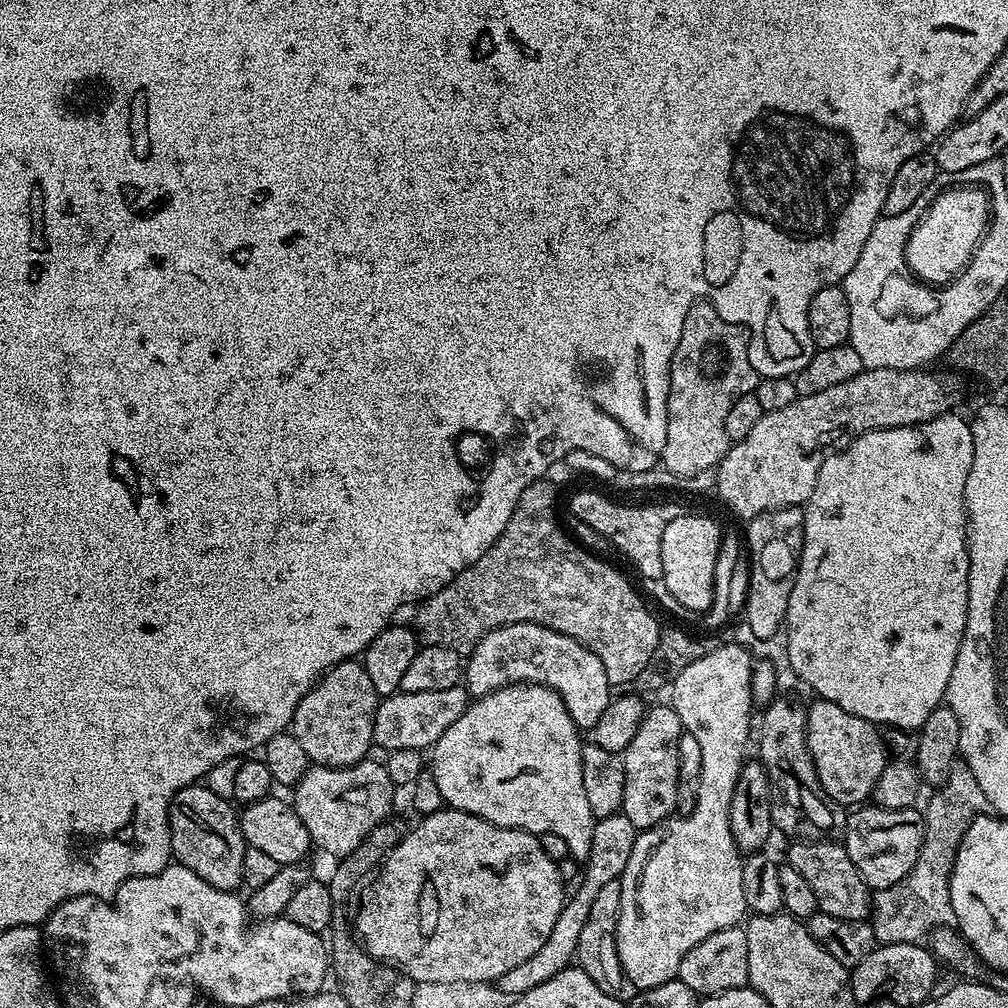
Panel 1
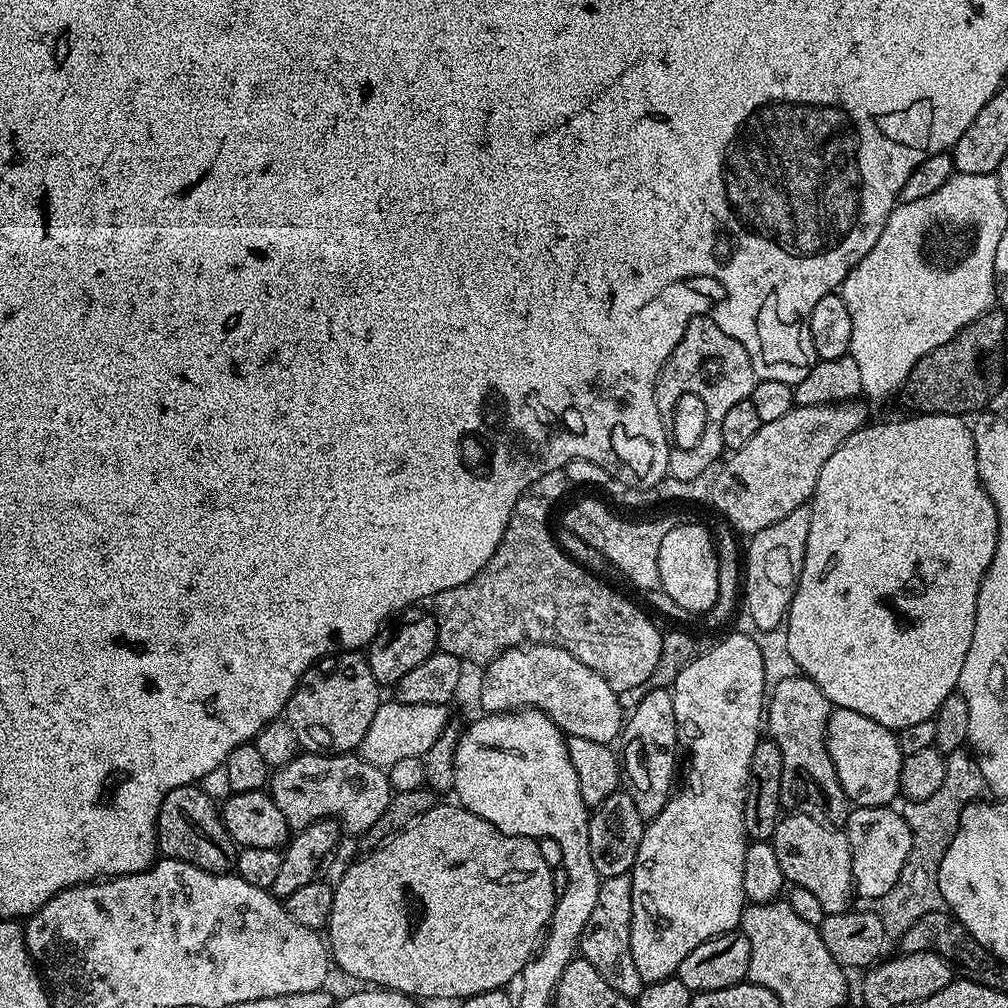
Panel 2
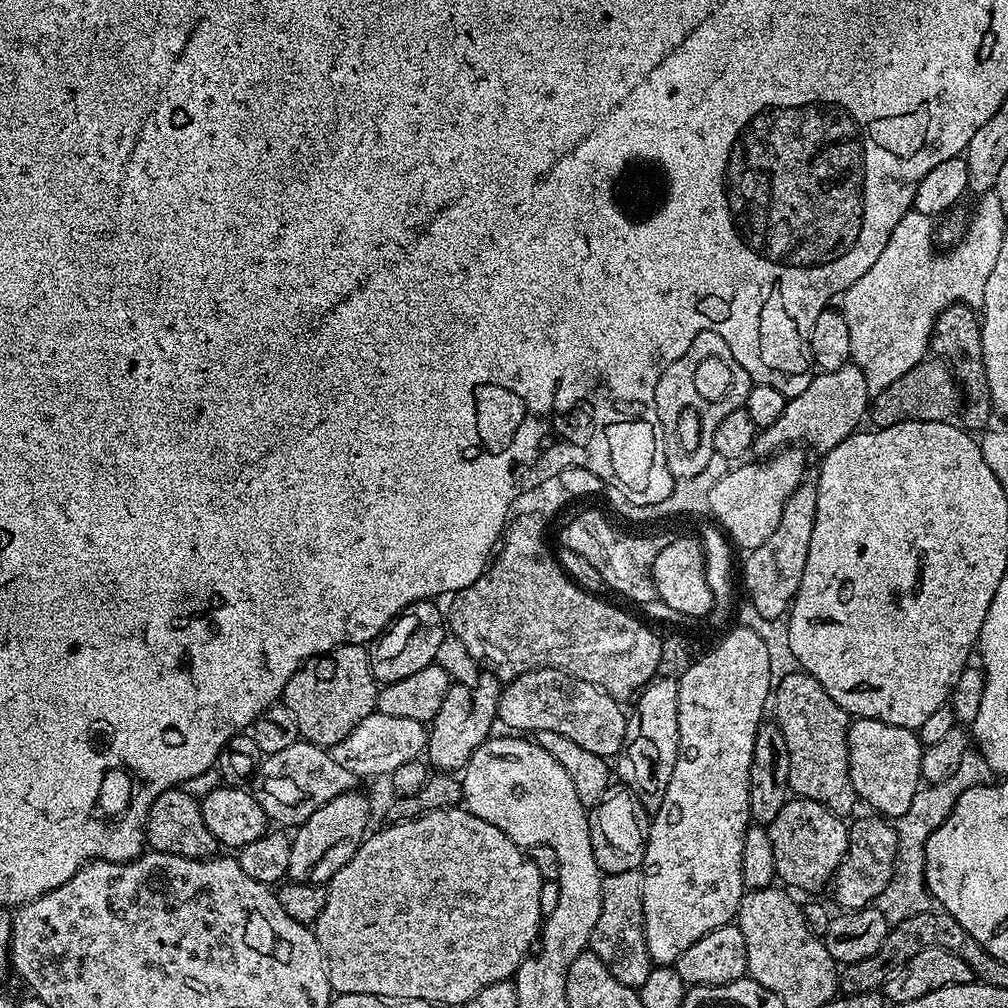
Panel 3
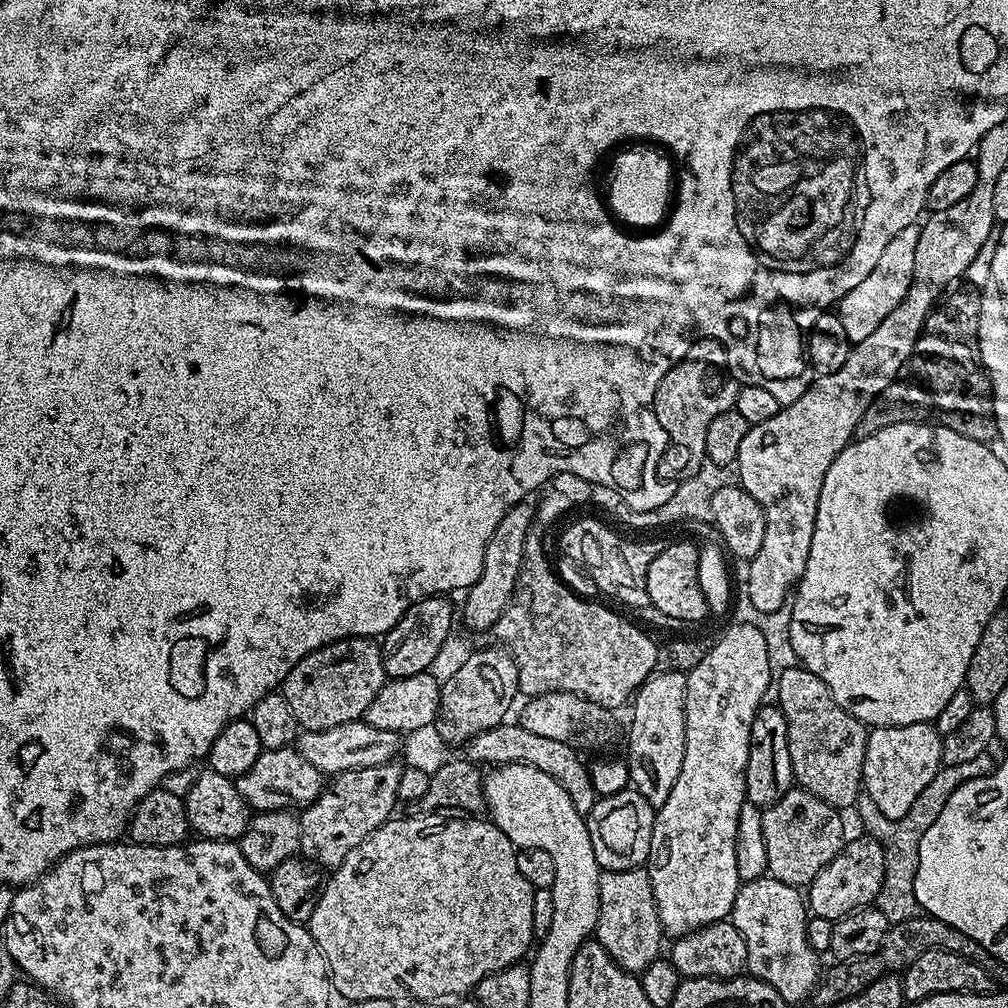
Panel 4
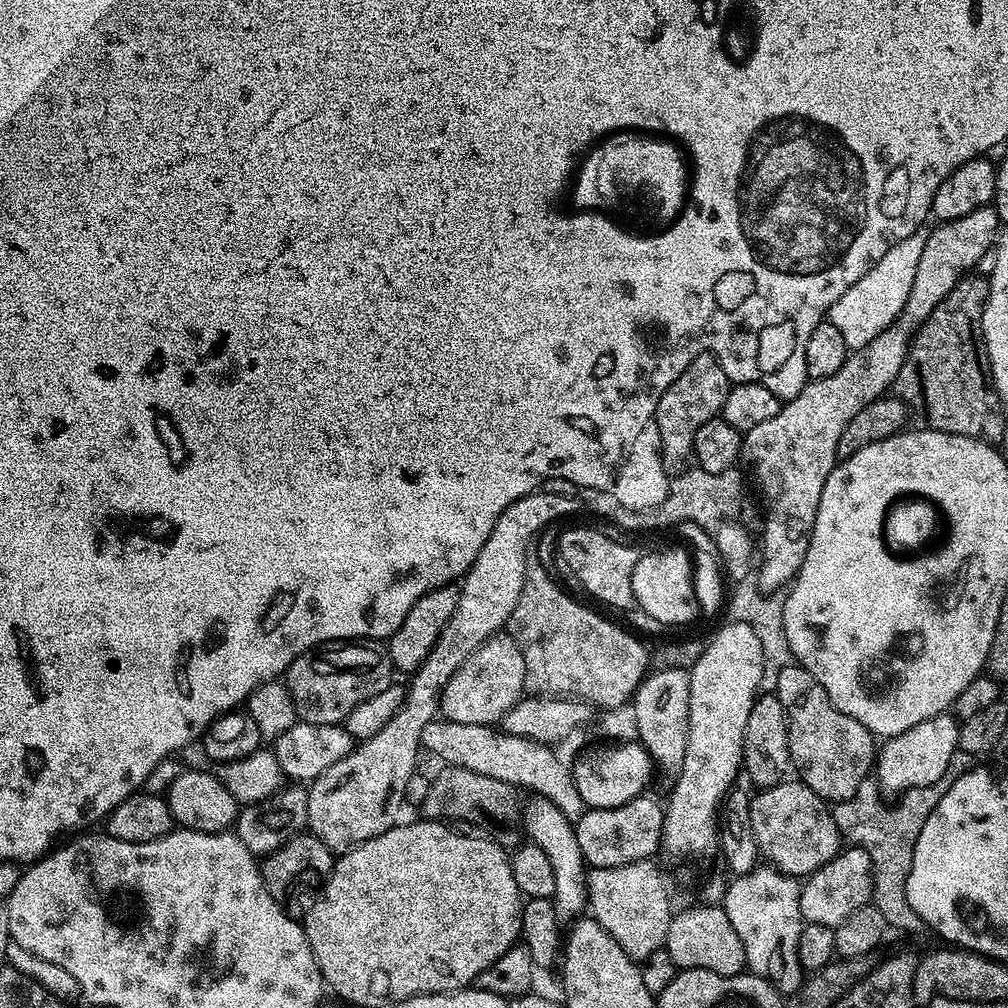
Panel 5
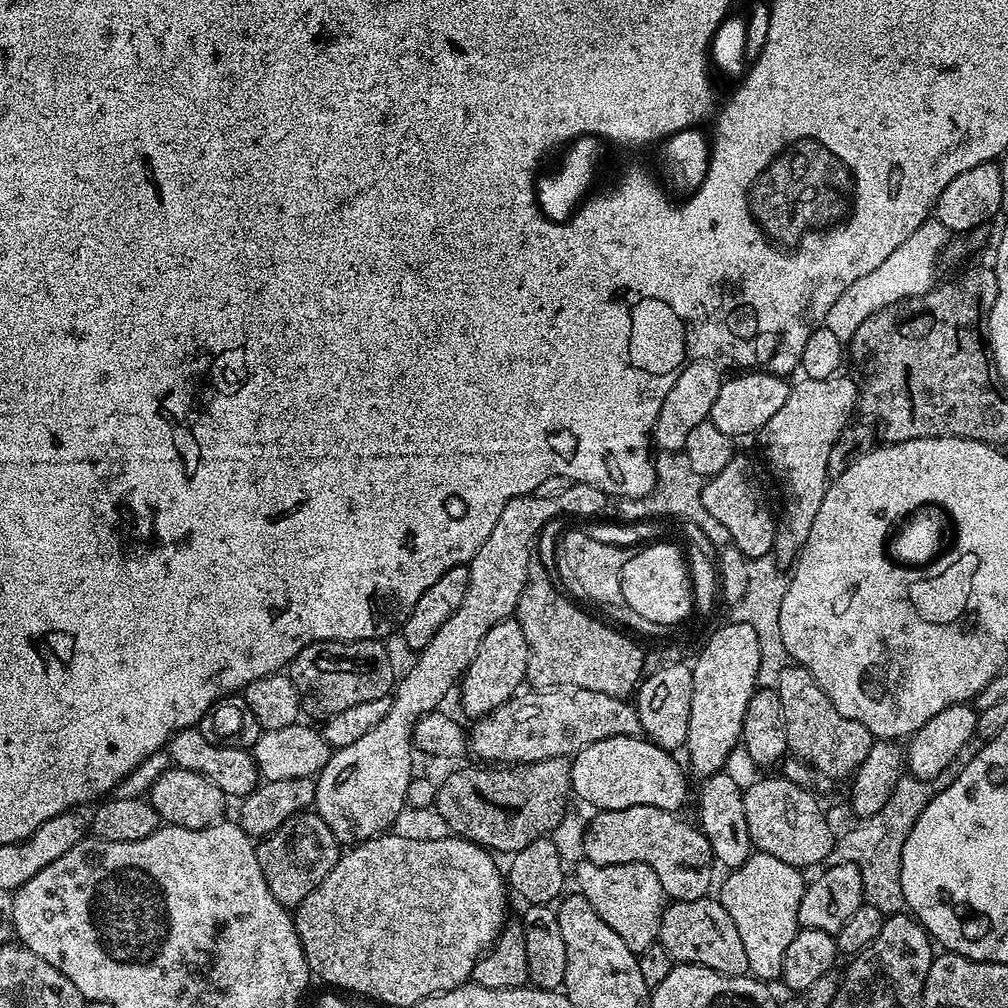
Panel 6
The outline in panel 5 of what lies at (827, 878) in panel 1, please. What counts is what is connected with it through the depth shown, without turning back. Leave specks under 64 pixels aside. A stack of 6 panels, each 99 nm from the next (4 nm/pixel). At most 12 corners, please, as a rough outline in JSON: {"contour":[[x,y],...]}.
{"contour":[[805,784],[748,802],[761,857],[807,878],[841,852],[821,796]]}

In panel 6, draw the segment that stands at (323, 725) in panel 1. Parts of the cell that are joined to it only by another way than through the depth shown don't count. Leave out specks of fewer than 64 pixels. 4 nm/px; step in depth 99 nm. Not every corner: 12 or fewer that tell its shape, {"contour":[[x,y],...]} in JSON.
{"contour":[[364,642],[307,644],[288,665],[300,711],[323,722],[393,691]]}

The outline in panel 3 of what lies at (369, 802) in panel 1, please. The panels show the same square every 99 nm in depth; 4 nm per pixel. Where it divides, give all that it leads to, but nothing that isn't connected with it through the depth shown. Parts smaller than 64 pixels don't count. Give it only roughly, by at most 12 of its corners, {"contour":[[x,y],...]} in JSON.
{"contour":[[301,738],[261,759],[256,800],[299,826],[358,778]]}

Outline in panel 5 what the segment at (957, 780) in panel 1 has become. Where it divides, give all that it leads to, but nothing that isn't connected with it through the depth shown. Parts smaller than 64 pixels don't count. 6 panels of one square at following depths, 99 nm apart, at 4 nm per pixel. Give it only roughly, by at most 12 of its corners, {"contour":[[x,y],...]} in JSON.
{"contour":[[950,758],[937,784],[846,828],[872,859],[871,907],[889,929],[921,931],[904,898],[926,818],[962,773]]}

